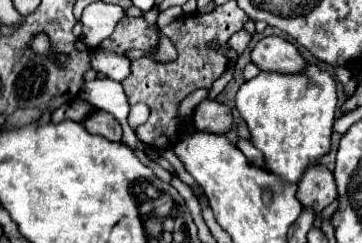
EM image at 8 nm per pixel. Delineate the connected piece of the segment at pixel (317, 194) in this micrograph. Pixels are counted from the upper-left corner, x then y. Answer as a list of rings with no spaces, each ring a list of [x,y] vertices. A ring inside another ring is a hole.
[[[313,164],[299,180],[297,198],[303,206],[313,208],[315,212],[329,206],[337,198],[333,172],[325,164]]]

